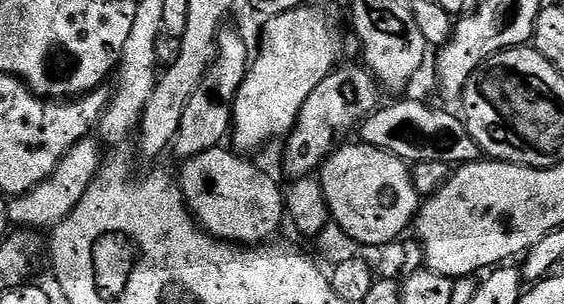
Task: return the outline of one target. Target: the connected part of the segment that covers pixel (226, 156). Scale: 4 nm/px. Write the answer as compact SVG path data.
M215 149L205 151L196 157L185 160L181 164L182 198L187 207L190 208L191 215L200 224L203 231L216 239L229 241L235 245L262 245L278 231L278 226L284 223L284 191L280 186L274 184L274 179L270 175L265 175L254 163L249 163L249 158L235 153L233 150Z

